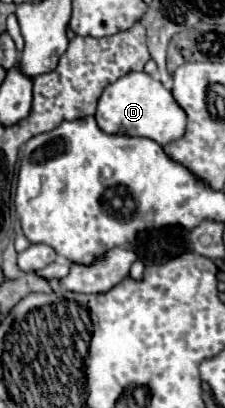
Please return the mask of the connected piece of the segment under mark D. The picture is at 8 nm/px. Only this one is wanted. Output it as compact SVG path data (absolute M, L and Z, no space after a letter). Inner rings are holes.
M145 71L129 73L111 83L99 97L95 119L99 129L109 135L149 137L159 145L167 145L179 139L187 125L187 115L179 107L179 103L175 103L171 91L167 91L159 81L151 79L151 75L147 75Z

